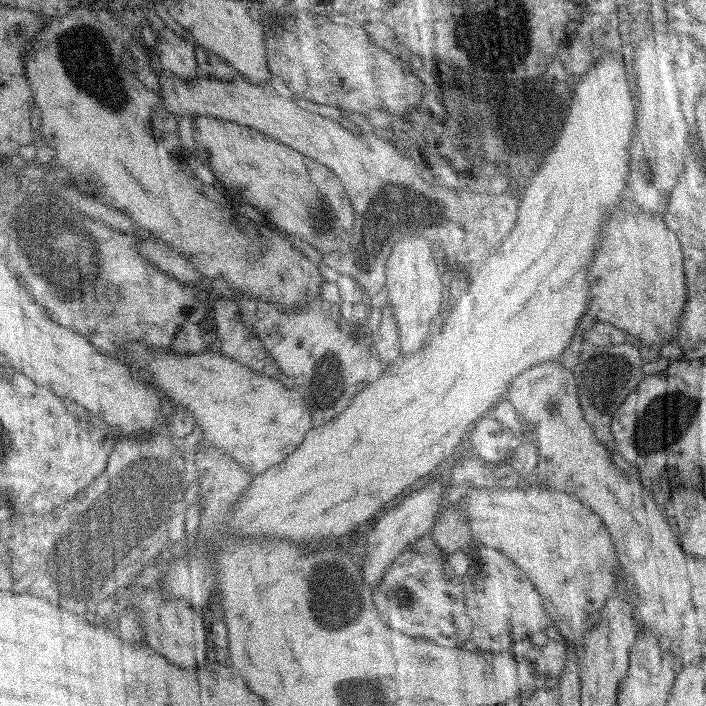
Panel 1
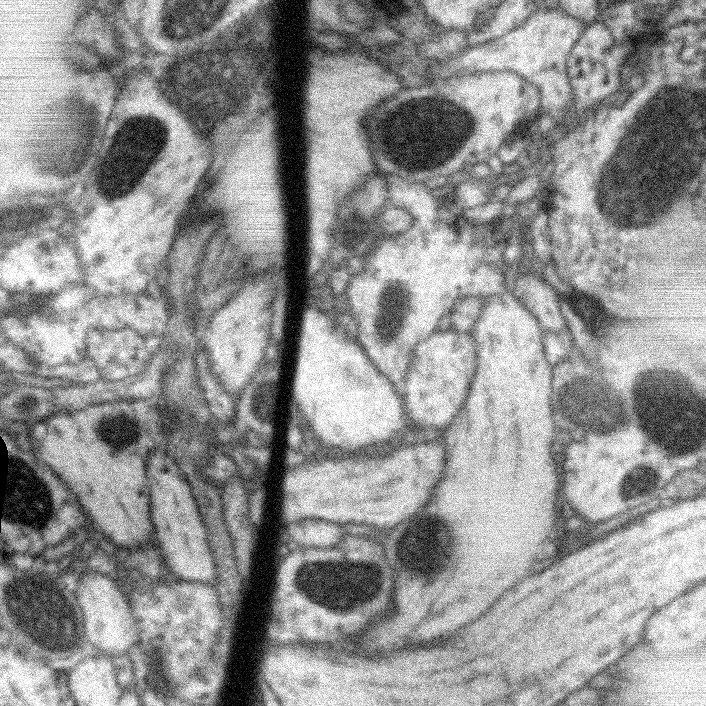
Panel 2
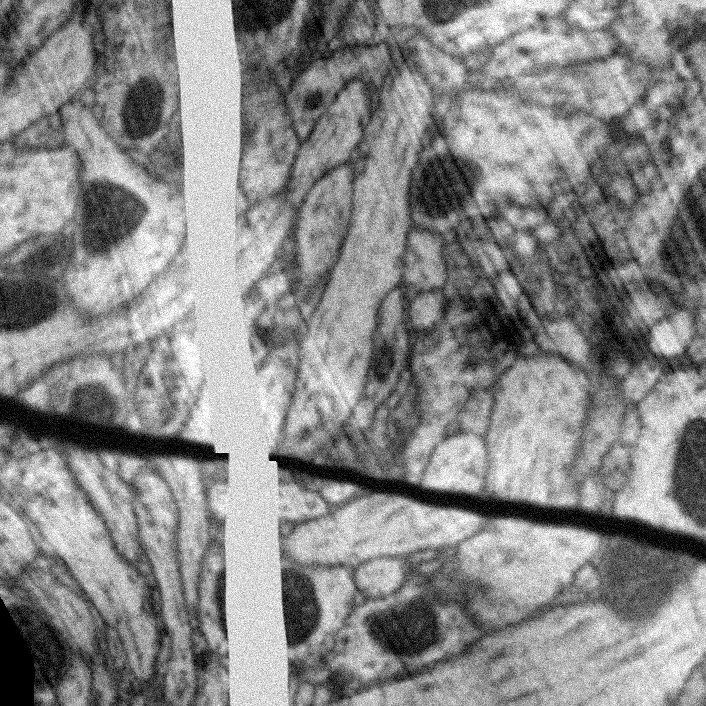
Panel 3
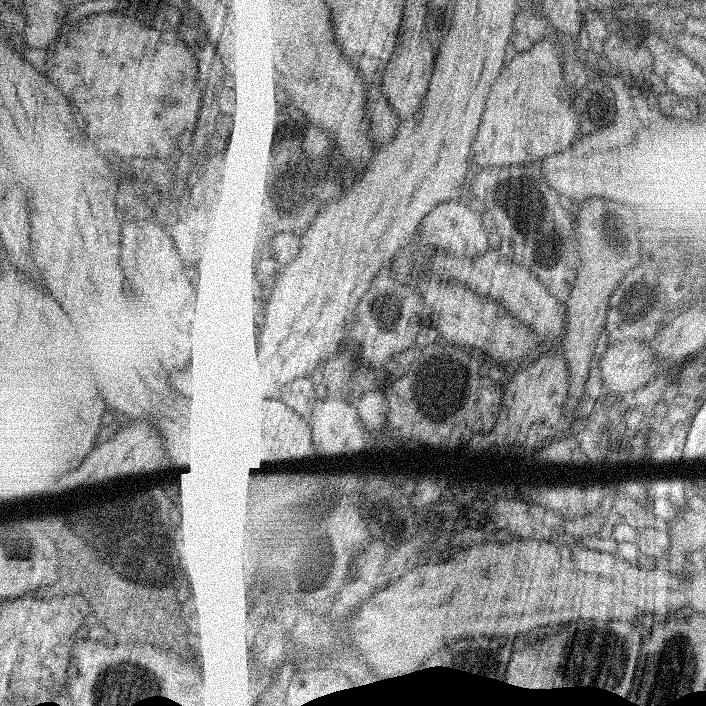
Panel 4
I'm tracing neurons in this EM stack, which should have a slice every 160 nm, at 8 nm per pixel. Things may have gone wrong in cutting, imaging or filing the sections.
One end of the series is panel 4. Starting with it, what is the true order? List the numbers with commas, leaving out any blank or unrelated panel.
4, 3, 2, 1

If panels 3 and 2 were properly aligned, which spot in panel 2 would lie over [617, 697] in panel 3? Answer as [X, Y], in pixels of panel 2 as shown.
[570, 653]

